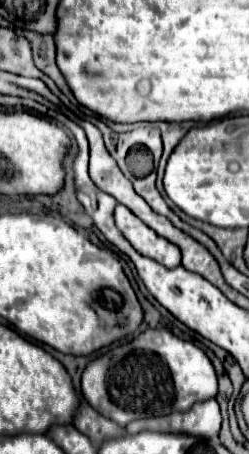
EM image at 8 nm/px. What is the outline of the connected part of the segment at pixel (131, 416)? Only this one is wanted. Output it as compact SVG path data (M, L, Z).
M147 328L133 340L113 342L105 352L91 360L81 376L81 394L97 412L125 428L125 424L131 420L163 416L175 410L187 410L199 400L213 398L217 394L217 374L207 354L195 344L173 336L165 328Z

